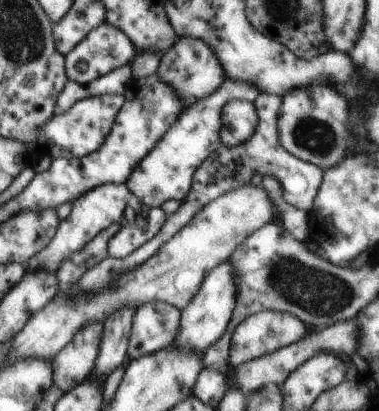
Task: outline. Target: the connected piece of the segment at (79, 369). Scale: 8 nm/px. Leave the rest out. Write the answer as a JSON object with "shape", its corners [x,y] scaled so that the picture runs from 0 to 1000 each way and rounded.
{"shape":[[[235,783],[201,810],[187,835],[132,878],[140,900],[140,934],[169,956],[211,937],[237,908],[259,864],[272,791]]]}

